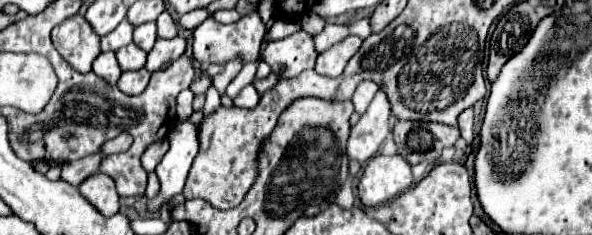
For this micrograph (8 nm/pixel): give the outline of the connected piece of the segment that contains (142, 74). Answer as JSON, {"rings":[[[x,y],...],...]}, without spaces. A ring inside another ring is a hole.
{"rings":[[[145,68],[137,70],[137,72],[123,72],[117,86],[121,92],[129,94],[129,96],[135,96],[135,94],[141,94],[145,88],[147,88],[147,82],[149,82],[149,72]]]}

